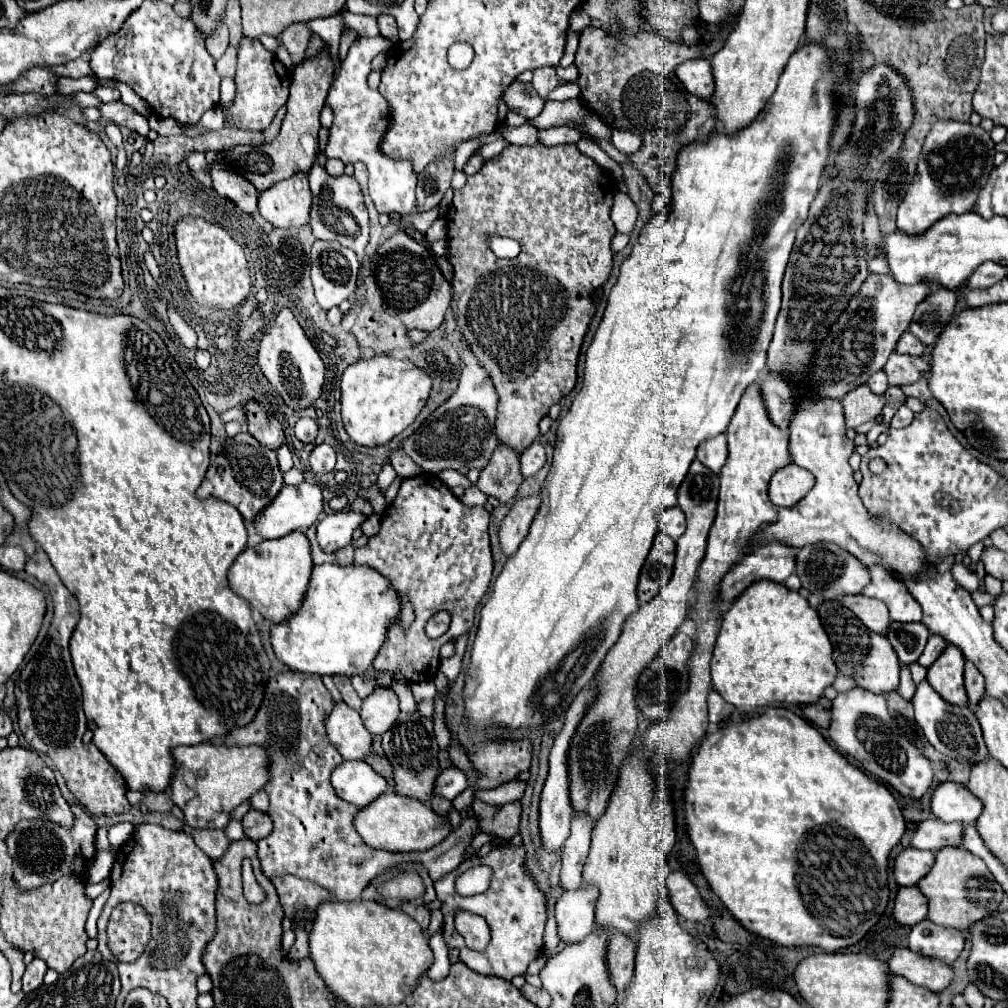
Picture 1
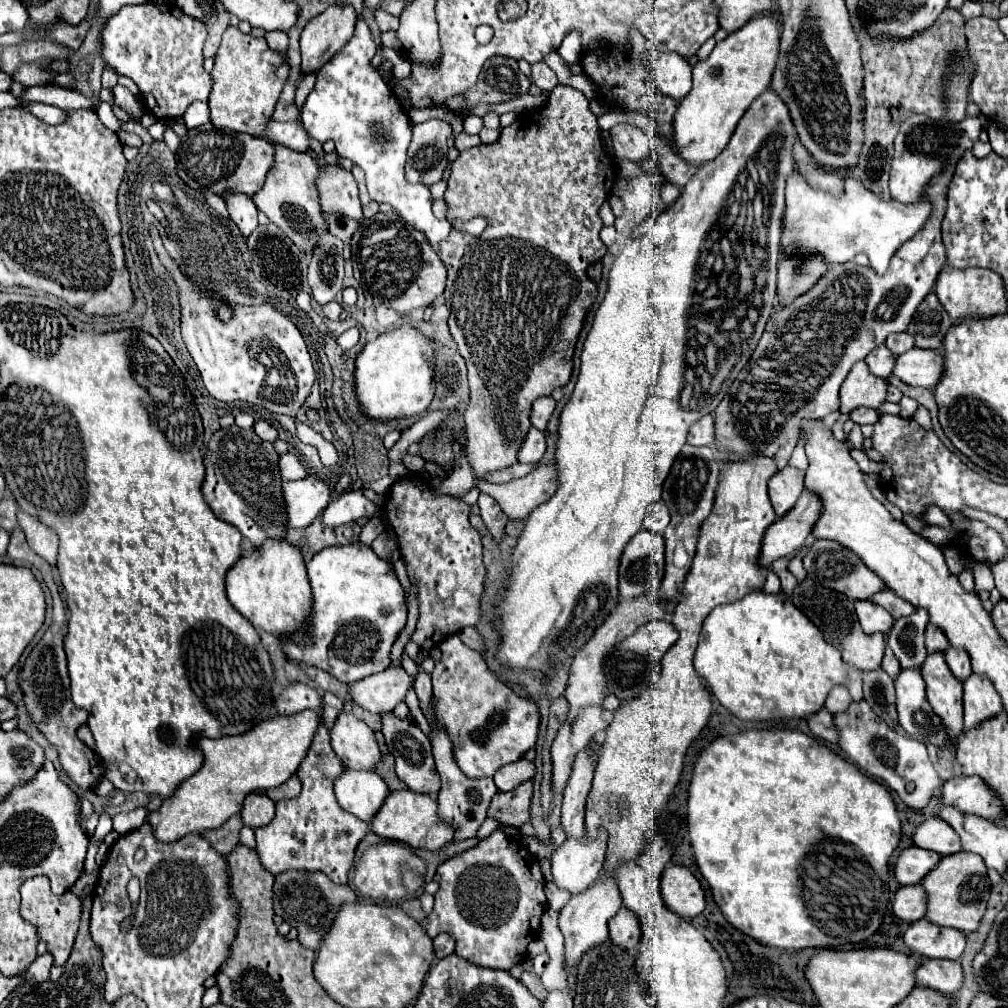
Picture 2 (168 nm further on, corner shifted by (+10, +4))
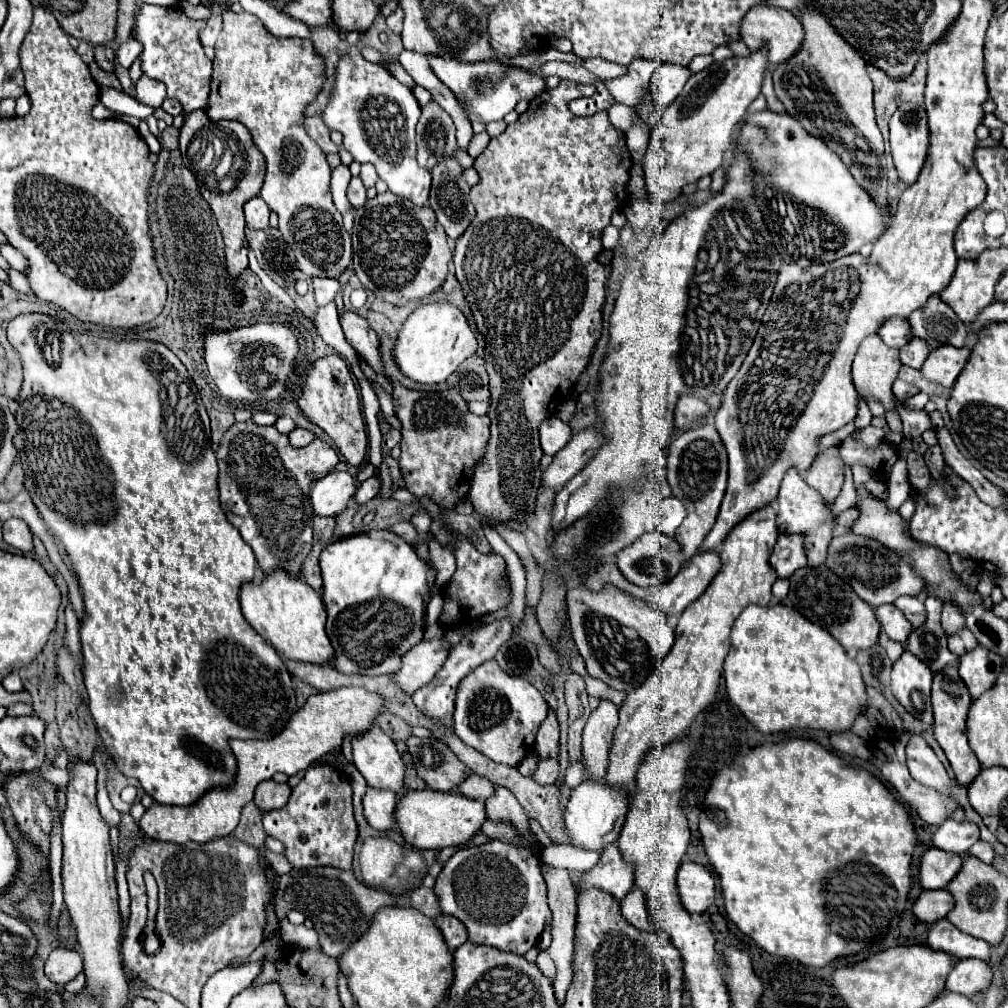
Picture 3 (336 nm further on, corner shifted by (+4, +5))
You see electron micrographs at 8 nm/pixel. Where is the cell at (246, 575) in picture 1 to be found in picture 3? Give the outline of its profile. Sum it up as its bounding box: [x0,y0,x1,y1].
[240,571,334,665]

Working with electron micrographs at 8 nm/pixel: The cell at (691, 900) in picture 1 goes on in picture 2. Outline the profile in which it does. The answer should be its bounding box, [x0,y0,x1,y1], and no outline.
[662,866,706,918]

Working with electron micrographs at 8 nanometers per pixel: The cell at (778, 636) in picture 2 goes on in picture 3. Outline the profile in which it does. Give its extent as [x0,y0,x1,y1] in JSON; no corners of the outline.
[724,605,868,733]

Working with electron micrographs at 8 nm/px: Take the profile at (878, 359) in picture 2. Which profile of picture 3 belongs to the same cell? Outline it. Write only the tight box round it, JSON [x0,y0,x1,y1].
[878,317,914,347]

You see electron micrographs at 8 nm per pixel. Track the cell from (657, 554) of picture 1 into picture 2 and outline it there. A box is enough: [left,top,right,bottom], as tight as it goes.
[620,528,664,600]

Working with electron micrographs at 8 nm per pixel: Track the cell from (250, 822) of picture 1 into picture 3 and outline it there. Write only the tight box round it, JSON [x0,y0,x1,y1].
[254,779,292,811]

